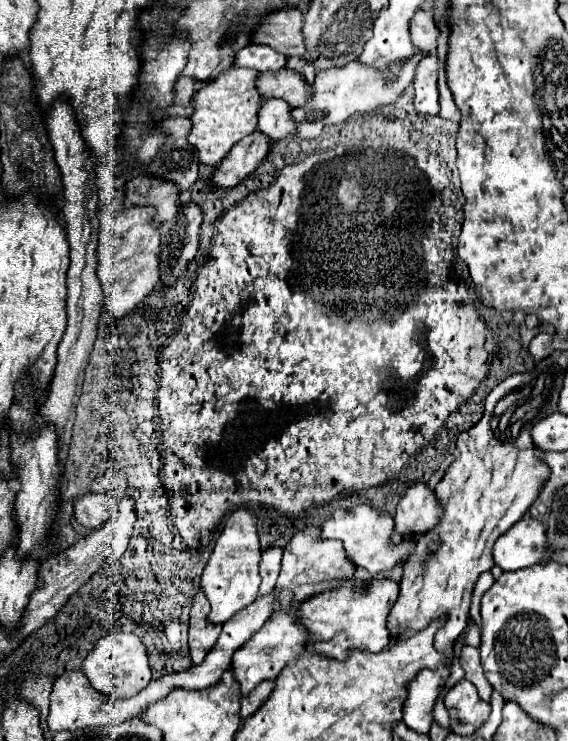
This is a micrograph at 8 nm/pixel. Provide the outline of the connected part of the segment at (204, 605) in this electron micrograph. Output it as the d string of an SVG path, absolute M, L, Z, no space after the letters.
M198 590L190 610L190 632L188 632L192 664L200 664L206 658L206 654L212 650L222 630L220 624L208 624L208 612L210 612L208 600Z

